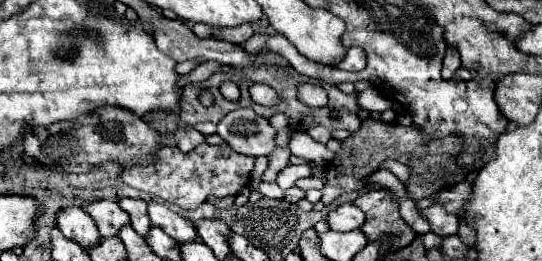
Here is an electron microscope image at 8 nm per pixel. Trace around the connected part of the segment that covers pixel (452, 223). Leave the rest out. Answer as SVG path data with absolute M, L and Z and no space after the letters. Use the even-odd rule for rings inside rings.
M429 206L429 208L421 210L421 216L429 220L431 232L435 232L437 236L453 236L453 234L457 234L459 218L453 216L453 214L445 214L445 210L441 210L441 206Z

